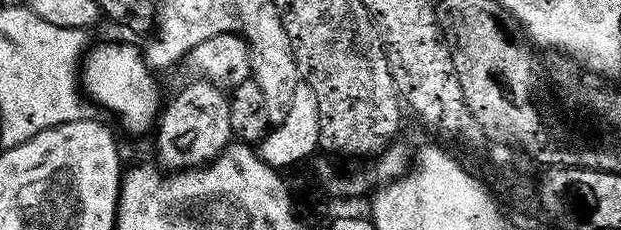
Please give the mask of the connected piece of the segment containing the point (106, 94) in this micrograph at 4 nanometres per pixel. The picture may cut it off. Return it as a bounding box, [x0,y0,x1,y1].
[80,43,160,135]

